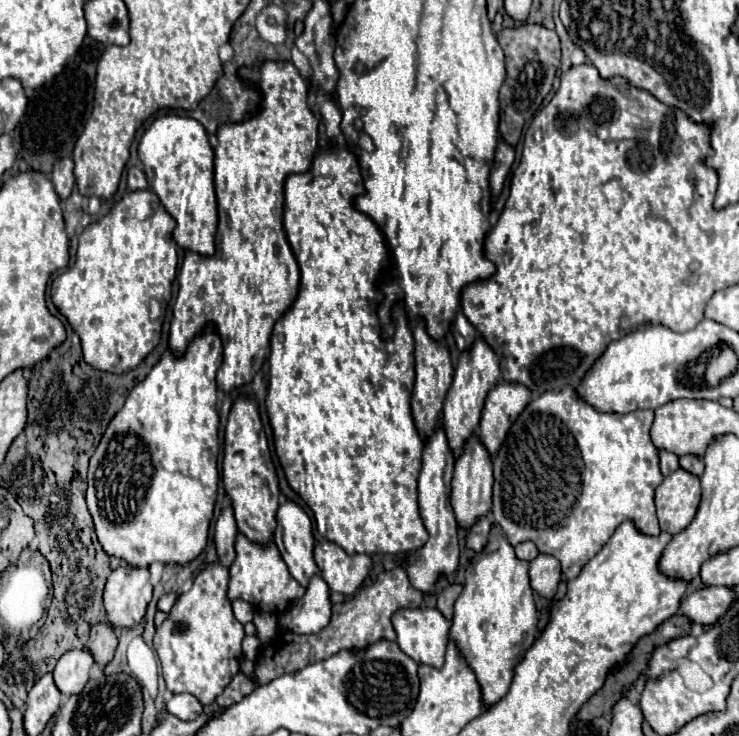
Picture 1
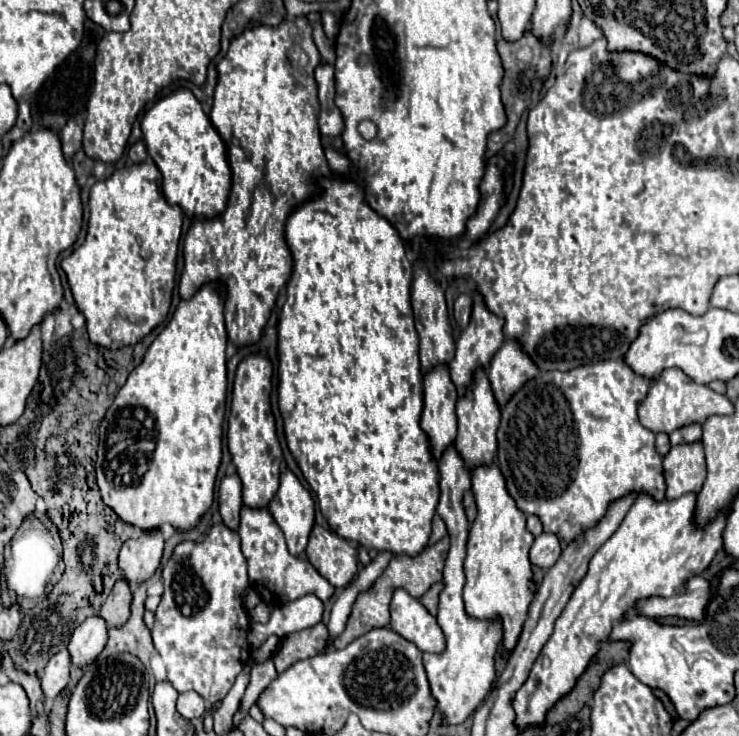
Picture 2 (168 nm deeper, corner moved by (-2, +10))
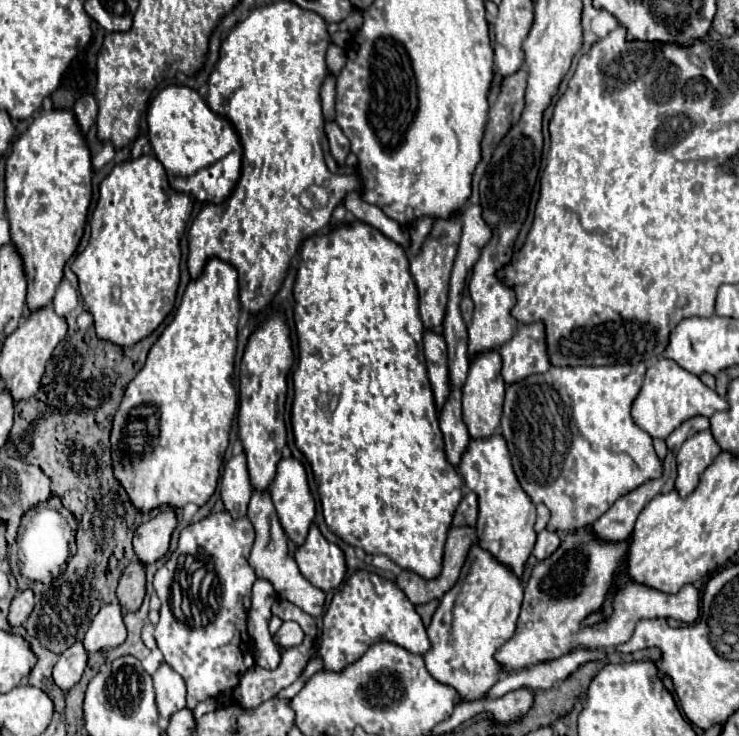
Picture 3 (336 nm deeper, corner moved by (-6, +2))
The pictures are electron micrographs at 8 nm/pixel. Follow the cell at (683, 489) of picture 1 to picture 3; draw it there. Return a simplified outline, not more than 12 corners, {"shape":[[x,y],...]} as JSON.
{"shape":[[709,430],[687,438],[677,452],[677,482],[687,498],[721,448]]}

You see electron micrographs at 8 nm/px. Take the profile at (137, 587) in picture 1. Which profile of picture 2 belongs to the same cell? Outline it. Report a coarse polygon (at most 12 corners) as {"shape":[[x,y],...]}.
{"shape":[[161,530],[139,532],[119,554],[123,578],[143,582],[159,568]]}

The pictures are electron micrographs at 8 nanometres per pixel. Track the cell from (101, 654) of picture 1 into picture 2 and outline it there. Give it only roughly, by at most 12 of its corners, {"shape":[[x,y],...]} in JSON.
{"shape":[[117,580],[101,616],[107,626],[121,626],[131,614],[131,588]]}

